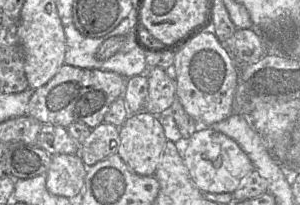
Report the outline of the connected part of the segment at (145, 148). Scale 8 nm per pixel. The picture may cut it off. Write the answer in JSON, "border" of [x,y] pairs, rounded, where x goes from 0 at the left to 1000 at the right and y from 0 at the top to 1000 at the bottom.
{"border":[[[487,541],[433,556],[397,624],[390,751],[467,859],[517,849],[543,756],[557,673],[533,571]]]}

